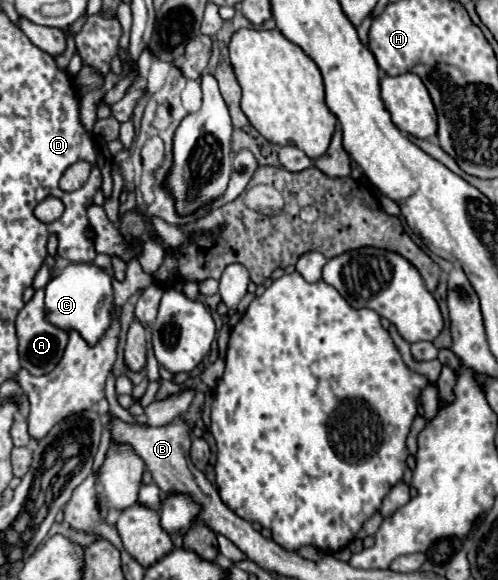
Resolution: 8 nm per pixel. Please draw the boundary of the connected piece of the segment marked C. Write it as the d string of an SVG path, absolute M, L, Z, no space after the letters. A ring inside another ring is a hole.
M68 263L66 267L54 267L50 281L44 287L44 309L46 319L70 333L76 331L90 347L96 345L112 323L114 291L112 277L94 263Z

